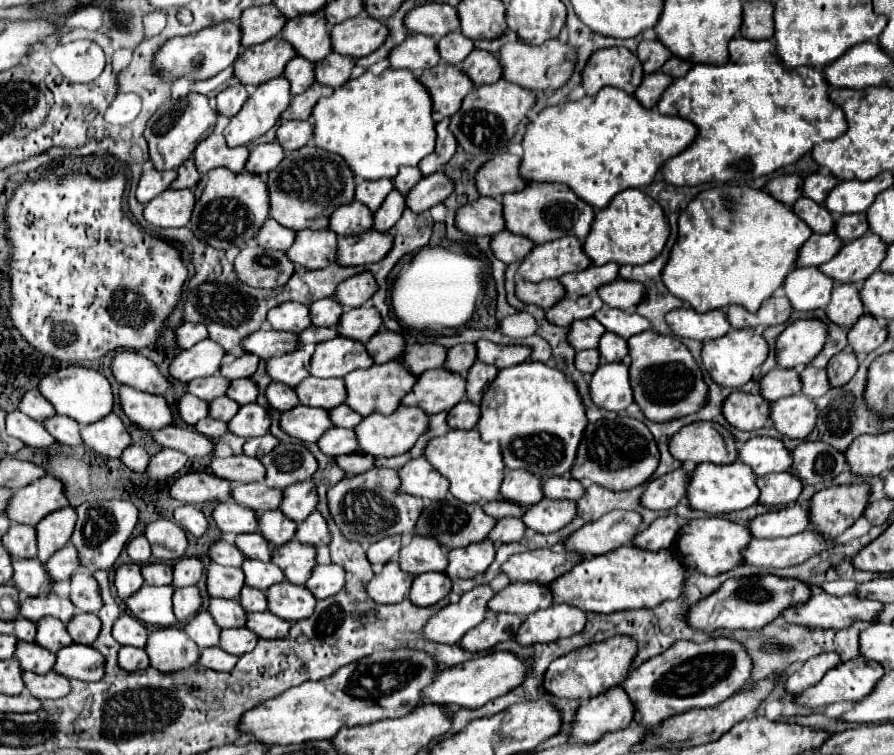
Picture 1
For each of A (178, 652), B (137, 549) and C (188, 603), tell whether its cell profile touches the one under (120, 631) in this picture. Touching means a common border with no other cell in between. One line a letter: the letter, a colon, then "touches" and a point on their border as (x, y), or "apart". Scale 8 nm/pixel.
A: touches (147, 638)
B: apart
C: apart

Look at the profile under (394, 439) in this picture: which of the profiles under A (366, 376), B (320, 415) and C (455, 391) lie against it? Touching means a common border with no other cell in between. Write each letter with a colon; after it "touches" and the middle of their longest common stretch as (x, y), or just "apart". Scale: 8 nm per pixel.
A: touches (382, 414)
B: apart
C: touches (418, 407)

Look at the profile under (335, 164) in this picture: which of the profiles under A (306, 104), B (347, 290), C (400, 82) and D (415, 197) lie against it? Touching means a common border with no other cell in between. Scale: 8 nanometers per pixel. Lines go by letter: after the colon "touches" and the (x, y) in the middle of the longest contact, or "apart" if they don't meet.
A: apart
B: apart
C: touches (340, 157)
D: apart

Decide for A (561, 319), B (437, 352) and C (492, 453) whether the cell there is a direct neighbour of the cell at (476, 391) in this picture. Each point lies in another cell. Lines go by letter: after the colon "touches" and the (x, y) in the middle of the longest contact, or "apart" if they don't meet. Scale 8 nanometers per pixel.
A: apart
B: apart
C: apart

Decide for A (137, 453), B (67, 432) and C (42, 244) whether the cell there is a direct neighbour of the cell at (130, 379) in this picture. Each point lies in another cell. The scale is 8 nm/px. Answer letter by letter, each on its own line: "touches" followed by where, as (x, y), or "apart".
A: apart
B: apart
C: touches (129, 349)

